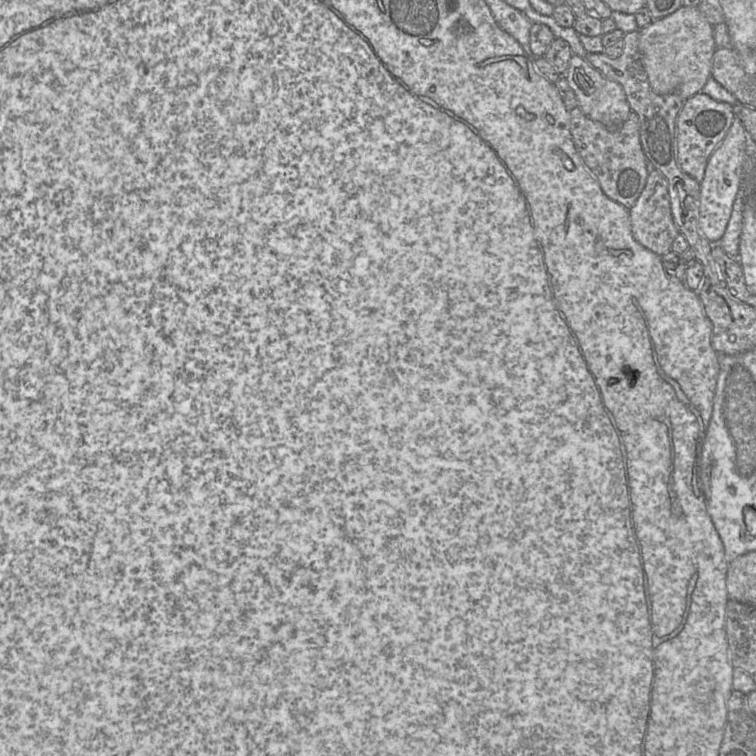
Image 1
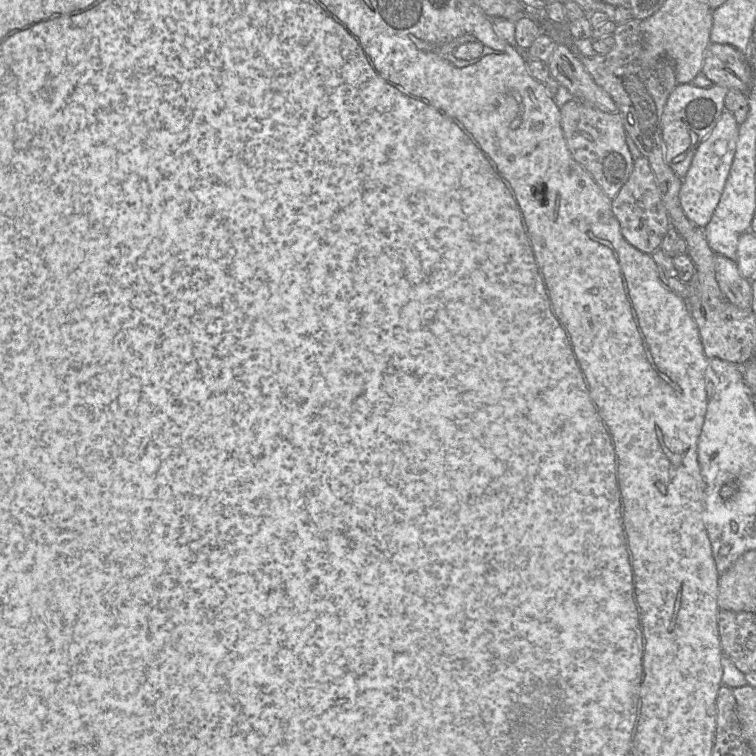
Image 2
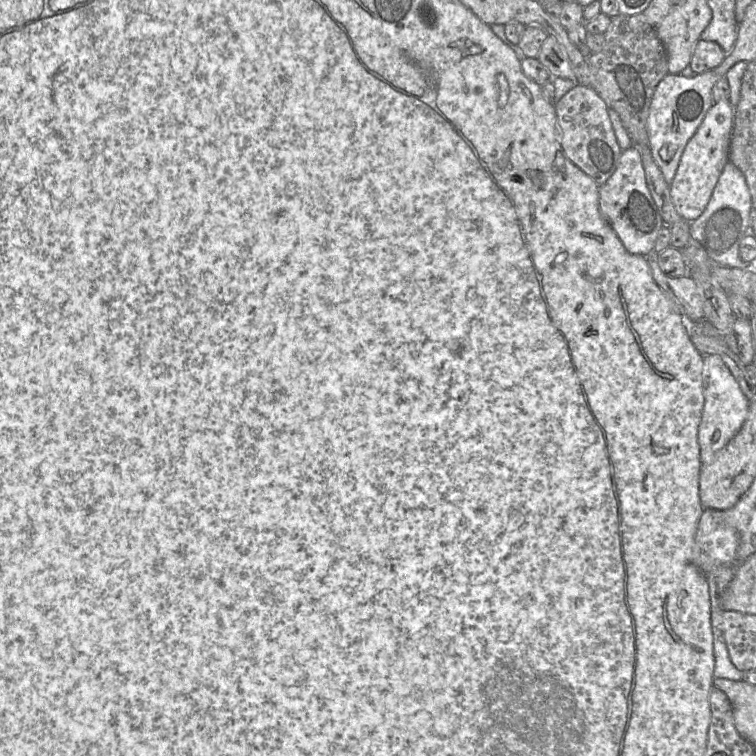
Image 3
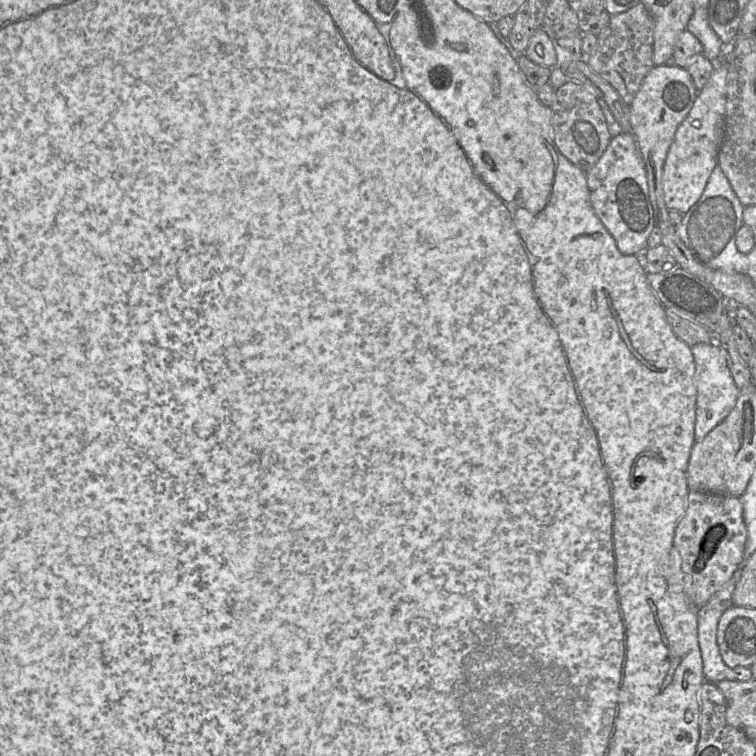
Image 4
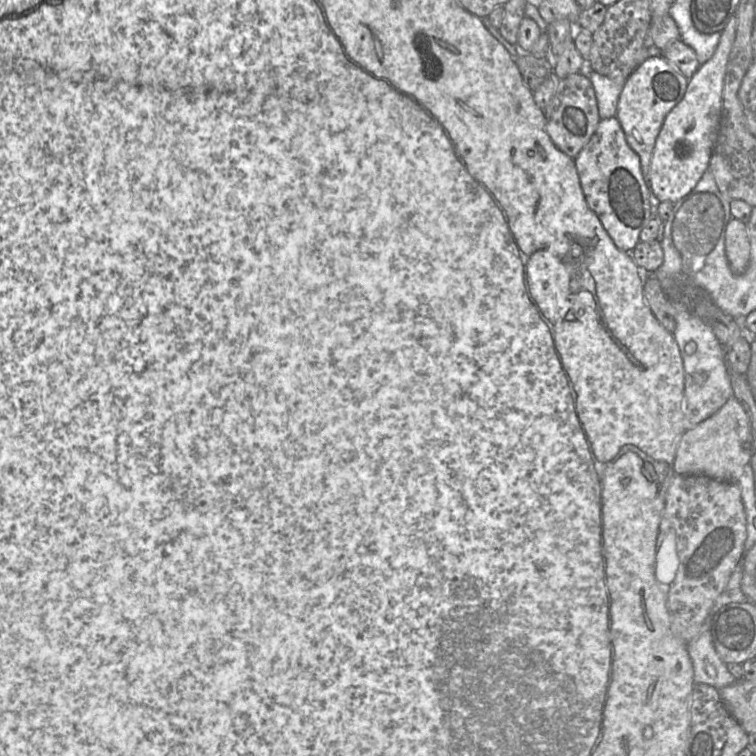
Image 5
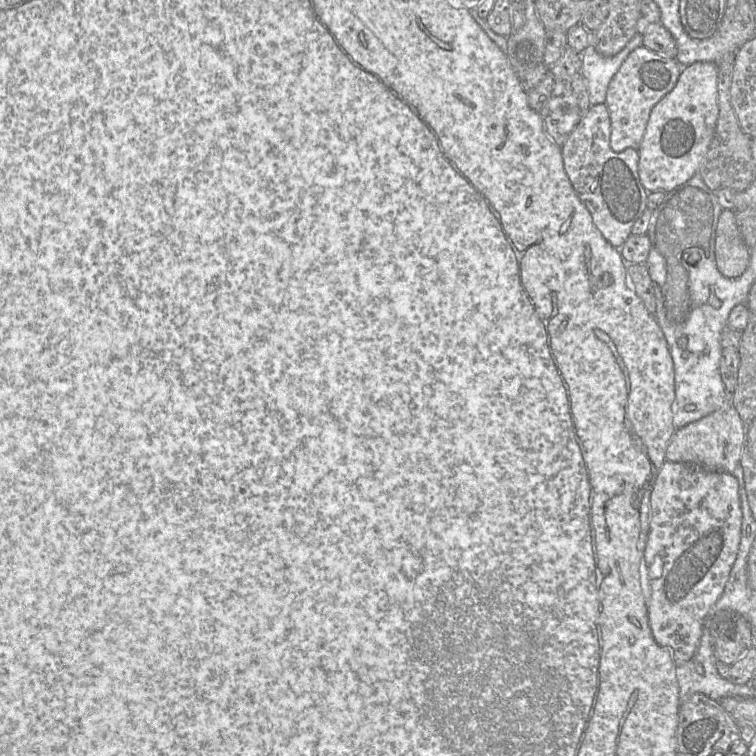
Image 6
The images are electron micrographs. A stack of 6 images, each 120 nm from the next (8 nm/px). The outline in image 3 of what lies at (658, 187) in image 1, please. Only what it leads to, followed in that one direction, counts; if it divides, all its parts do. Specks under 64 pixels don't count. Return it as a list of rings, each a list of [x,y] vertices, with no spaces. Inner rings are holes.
[[[630,147],[622,151],[613,175],[598,189],[599,208],[627,252],[646,256],[654,251],[659,231],[666,226],[647,185],[639,151]]]

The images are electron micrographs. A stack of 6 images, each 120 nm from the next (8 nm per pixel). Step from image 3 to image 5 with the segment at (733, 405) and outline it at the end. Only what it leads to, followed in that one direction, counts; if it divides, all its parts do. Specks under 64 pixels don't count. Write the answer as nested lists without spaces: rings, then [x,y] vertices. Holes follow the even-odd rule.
[[[676,309],[673,337],[679,347],[685,373],[682,412],[686,430],[715,414],[733,395],[725,364],[725,348],[712,329],[686,309]]]

